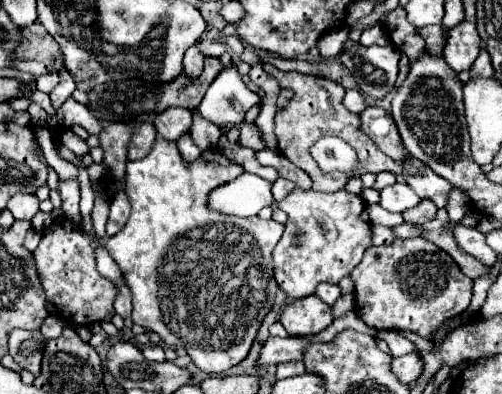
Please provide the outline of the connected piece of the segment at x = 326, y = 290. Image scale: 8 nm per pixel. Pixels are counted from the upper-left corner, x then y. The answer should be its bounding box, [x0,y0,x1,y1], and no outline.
[316,283,340,305]

